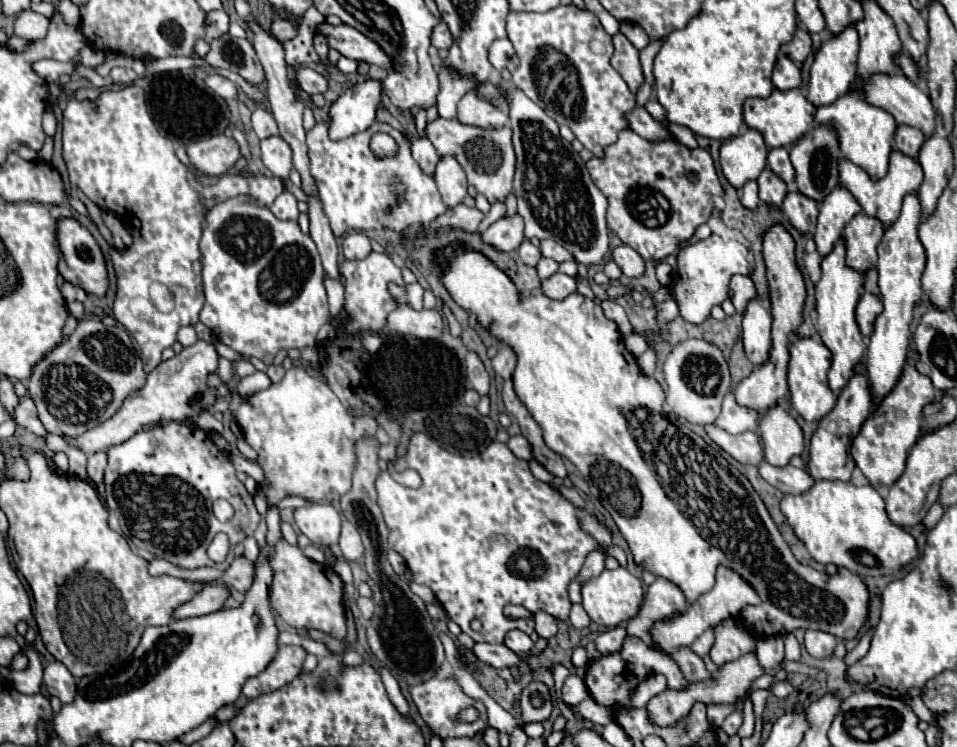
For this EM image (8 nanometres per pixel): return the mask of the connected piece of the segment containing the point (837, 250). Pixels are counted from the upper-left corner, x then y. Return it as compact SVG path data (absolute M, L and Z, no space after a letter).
M839 240L833 248L833 252L823 258L821 262L821 280L815 288L815 300L817 300L817 332L823 340L823 344L831 350L833 358L831 358L831 368L827 372L829 378L829 388L839 394L847 382L853 378L855 368L859 366L863 352L867 350L867 344L863 342L863 334L859 332L859 326L855 322L855 308L861 296L861 286L863 286L863 276L859 272L855 272L853 268L845 266L845 244L843 240Z

